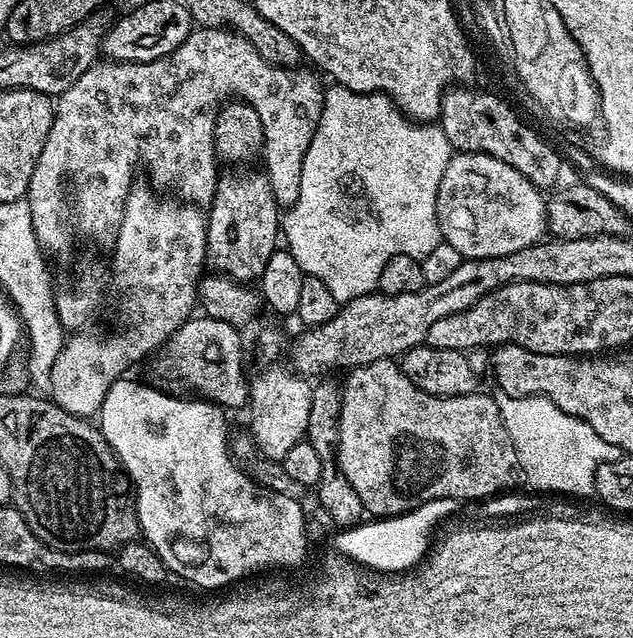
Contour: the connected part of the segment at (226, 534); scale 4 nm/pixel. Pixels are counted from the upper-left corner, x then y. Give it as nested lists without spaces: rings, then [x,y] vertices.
[[[119,379],[114,382],[113,385],[110,386],[110,390],[108,391],[108,395],[104,399],[104,403],[102,404],[100,410],[100,418],[102,417],[102,421],[100,420],[100,428],[102,434],[104,435],[104,439],[110,446],[112,447],[112,451],[117,455],[118,461],[122,464],[122,468],[126,470],[127,476],[130,477],[130,482],[133,485],[133,495],[135,501],[135,507],[138,511],[138,521],[139,527],[141,529],[141,536],[144,538],[145,544],[152,546],[155,551],[160,555],[160,559],[166,564],[167,570],[171,574],[174,573],[178,577],[183,577],[186,581],[191,581],[194,585],[199,585],[202,589],[218,589],[221,585],[226,585],[225,587],[233,586],[235,583],[241,582],[243,579],[241,577],[246,577],[249,573],[254,573],[257,569],[270,569],[273,565],[283,565],[283,570],[290,571],[290,568],[293,565],[298,565],[302,560],[306,557],[306,513],[302,510],[303,502],[296,498],[289,498],[286,494],[278,494],[273,493],[271,491],[263,491],[255,482],[255,478],[251,476],[250,473],[241,473],[240,470],[237,469],[234,464],[236,464],[235,458],[232,456],[231,450],[228,448],[228,437],[226,441],[226,421],[221,417],[223,414],[220,412],[219,406],[205,400],[205,399],[190,399],[194,401],[181,401],[178,397],[169,397],[166,393],[161,393],[158,389],[153,389],[150,385],[141,385],[138,381],[126,381],[127,379]]]

